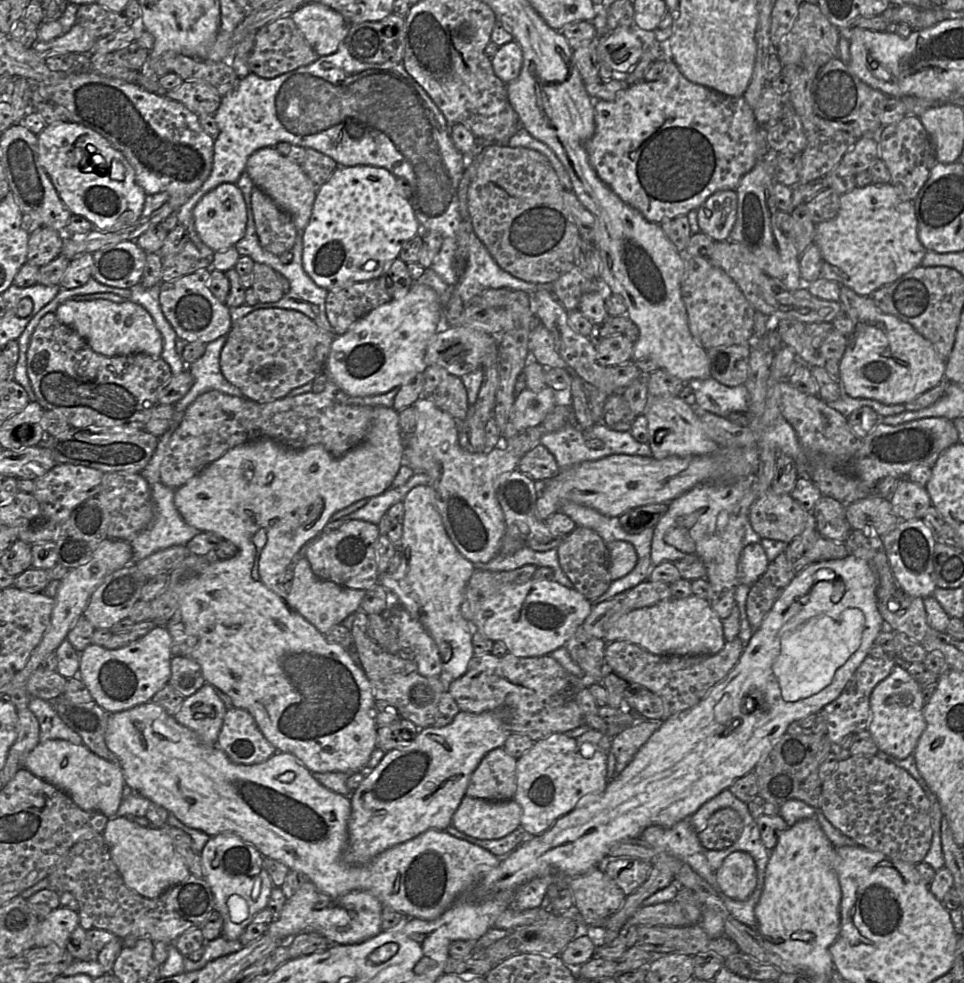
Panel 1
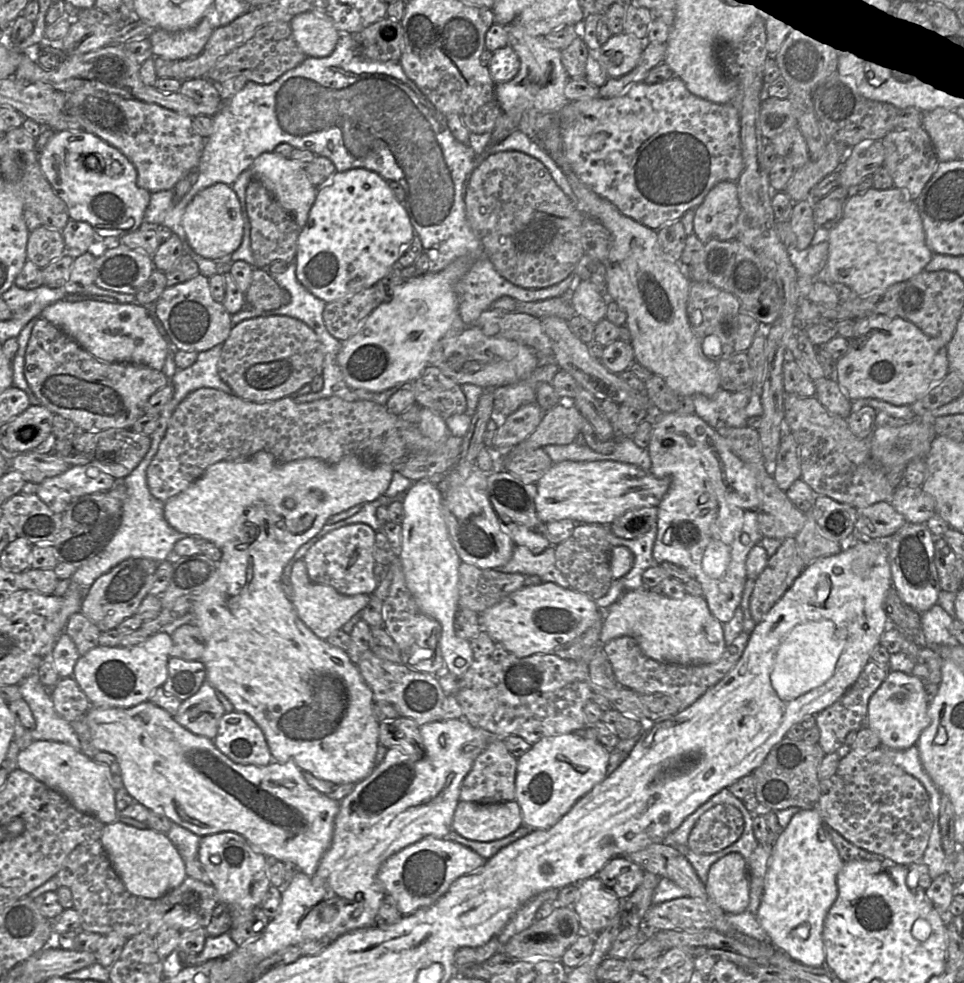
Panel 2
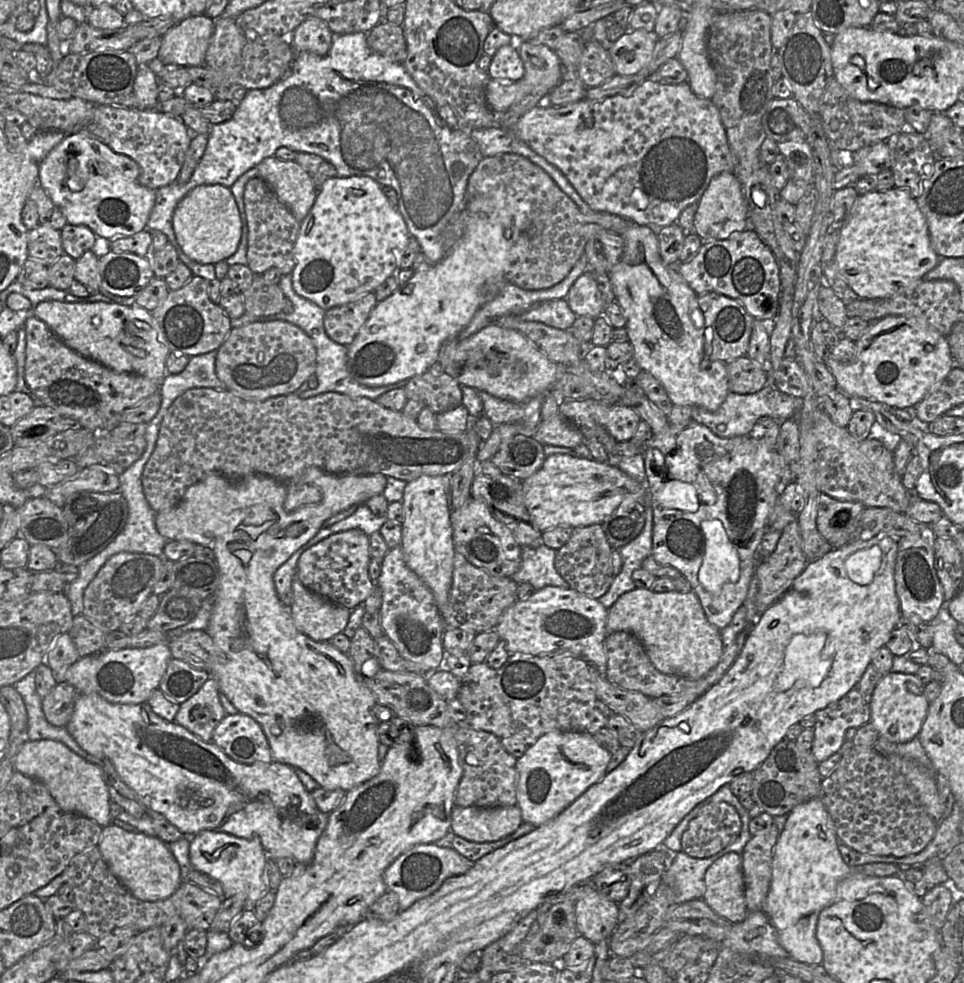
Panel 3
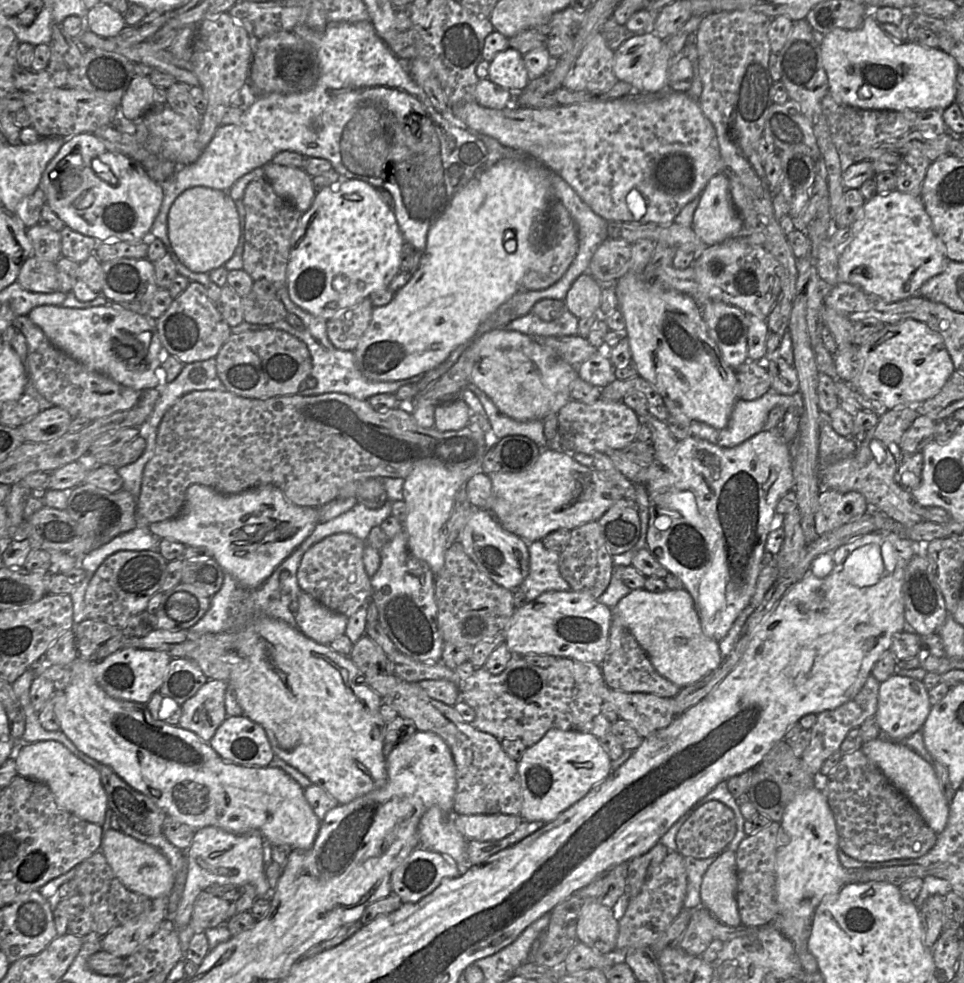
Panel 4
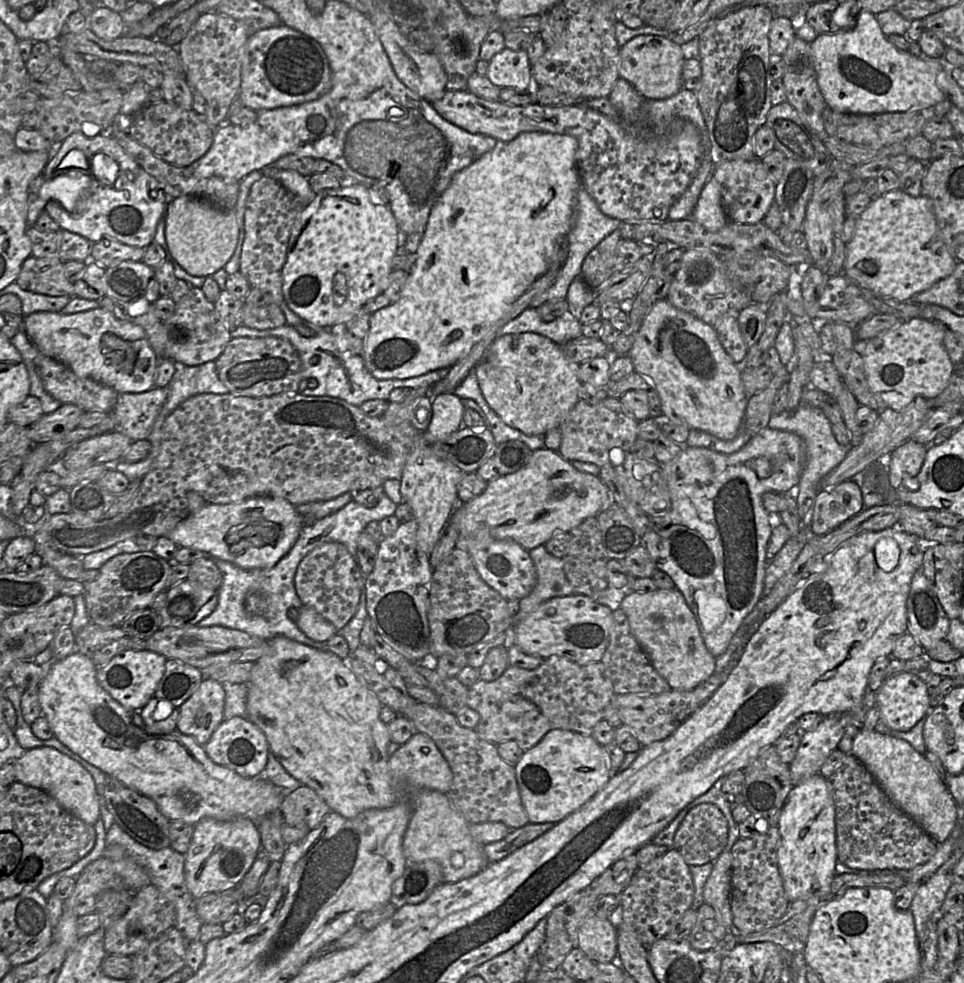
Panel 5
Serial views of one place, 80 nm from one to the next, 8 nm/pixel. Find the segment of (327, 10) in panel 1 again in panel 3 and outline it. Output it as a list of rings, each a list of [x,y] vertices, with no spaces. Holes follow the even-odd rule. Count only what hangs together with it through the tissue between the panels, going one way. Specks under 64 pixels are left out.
[[[310,16],[292,32],[292,44],[296,52],[325,55],[331,47],[332,36],[333,32],[322,19]]]

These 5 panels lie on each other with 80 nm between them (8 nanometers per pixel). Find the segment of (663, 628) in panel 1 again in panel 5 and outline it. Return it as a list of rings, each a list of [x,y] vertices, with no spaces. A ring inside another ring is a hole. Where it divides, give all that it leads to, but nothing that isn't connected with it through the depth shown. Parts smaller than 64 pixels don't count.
[[[677,588],[647,593],[630,591],[620,607],[650,663],[672,689],[693,690],[715,672],[716,658],[707,649],[698,622]]]

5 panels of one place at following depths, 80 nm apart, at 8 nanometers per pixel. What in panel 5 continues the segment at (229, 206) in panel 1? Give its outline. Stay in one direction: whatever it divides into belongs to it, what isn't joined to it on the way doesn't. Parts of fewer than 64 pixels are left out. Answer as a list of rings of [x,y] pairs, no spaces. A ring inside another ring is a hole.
[[[184,195],[167,206],[165,239],[172,257],[190,275],[212,276],[232,257],[238,241],[239,226],[234,209],[221,209],[197,197]]]

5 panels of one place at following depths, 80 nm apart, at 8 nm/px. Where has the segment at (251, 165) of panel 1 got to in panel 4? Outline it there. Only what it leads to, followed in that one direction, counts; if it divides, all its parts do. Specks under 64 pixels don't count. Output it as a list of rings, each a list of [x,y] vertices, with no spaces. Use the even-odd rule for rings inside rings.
[[[272,162],[262,167],[264,177],[280,197],[290,202],[301,213],[310,208],[316,191],[312,177],[303,168],[282,166]]]

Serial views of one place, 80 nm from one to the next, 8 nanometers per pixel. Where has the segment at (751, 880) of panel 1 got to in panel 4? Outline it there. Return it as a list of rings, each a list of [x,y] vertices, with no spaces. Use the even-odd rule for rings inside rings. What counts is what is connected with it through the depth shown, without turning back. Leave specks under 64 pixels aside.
[[[723,850],[704,874],[701,884],[701,906],[719,922],[730,927],[741,925],[735,854],[731,850]]]

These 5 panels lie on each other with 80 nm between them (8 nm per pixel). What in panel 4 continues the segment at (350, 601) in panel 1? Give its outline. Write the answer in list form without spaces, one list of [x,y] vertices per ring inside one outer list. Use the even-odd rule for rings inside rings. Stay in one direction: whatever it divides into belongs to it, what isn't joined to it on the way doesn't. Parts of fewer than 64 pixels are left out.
[[[300,590],[295,614],[297,628],[313,641],[329,645],[345,633],[349,618],[320,604],[308,593]]]

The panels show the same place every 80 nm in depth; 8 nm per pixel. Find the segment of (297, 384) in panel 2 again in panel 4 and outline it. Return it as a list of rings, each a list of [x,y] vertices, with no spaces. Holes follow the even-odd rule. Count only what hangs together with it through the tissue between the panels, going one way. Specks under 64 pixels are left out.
[[[279,329],[231,334],[216,356],[216,364],[217,374],[227,391],[252,399],[297,394],[300,383],[311,376],[312,370],[307,345]]]

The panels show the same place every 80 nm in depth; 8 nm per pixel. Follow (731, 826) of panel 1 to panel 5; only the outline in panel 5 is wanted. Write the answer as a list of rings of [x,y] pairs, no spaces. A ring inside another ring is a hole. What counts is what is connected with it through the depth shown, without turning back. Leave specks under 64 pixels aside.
[[[712,803],[692,808],[674,836],[674,847],[689,866],[715,861],[728,842],[728,822],[721,810]]]

